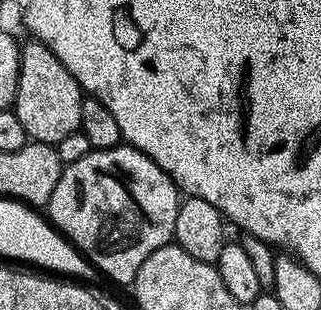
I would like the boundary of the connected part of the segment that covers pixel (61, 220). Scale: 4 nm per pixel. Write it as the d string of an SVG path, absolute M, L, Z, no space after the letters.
M118 146L103 152L91 150L79 158L79 162L64 165L59 182L49 199L47 213L53 227L102 277L110 276L115 283L129 286L139 266L149 255L173 240L178 203L179 189L166 172L137 148Z

